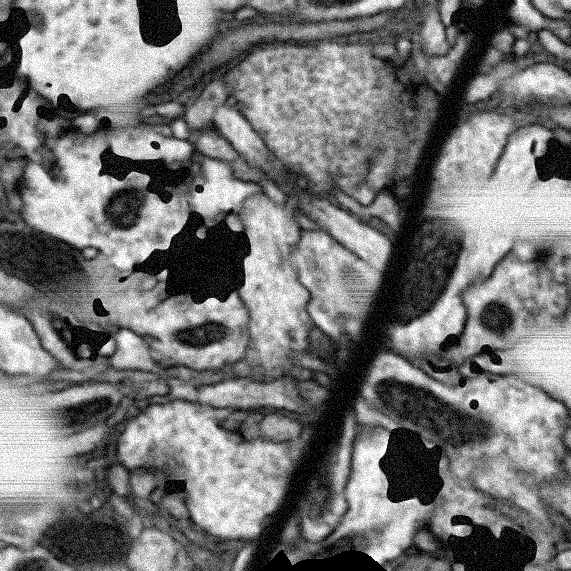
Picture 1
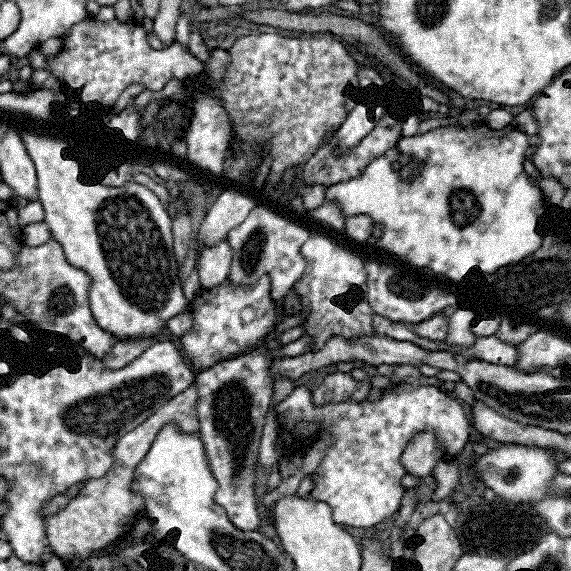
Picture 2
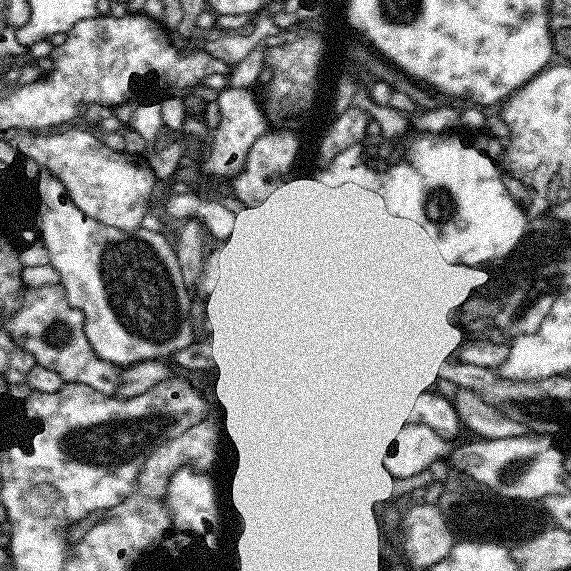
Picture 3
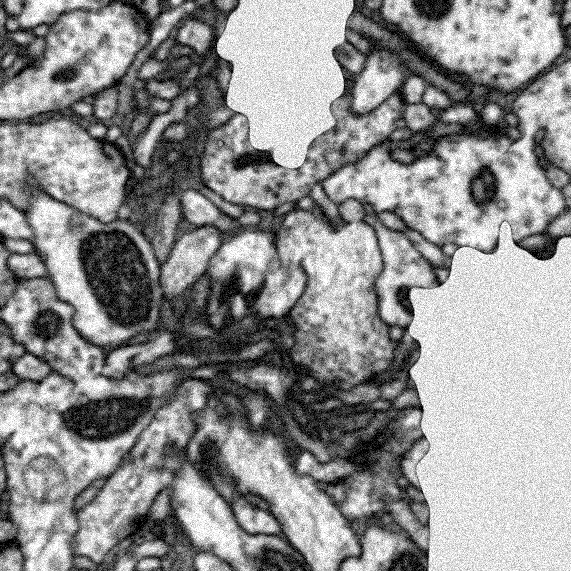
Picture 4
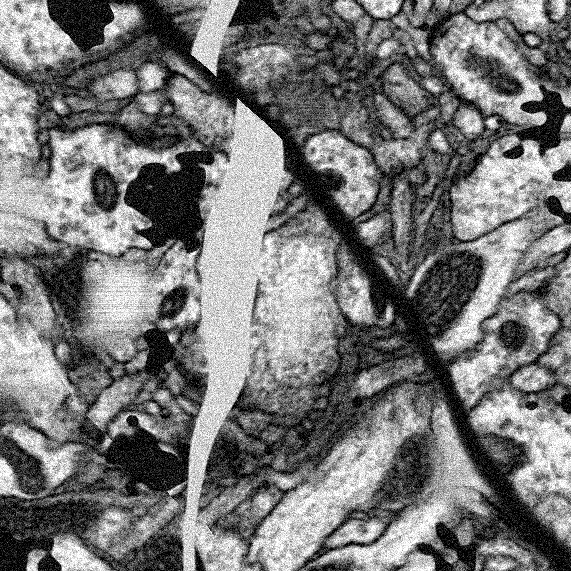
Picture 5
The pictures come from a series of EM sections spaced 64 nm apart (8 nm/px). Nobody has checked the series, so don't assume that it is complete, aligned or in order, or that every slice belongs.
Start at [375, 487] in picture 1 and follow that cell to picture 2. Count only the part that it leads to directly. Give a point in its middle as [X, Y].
[178, 490]

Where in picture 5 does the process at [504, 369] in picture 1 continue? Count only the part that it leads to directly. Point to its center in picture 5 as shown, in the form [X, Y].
[533, 378]

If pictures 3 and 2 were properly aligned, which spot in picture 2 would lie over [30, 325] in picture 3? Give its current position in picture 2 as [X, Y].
[37, 290]

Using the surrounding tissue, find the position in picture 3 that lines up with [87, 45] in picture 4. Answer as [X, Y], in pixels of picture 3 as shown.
[104, 56]

